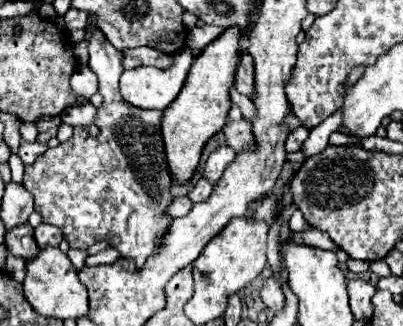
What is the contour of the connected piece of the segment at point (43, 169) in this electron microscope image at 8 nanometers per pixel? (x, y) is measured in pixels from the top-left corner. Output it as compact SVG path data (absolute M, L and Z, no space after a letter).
M98 29L92 31L88 49L90 69L98 75L100 93L104 97L94 115L94 125L100 129L100 133L92 137L86 127L74 127L74 135L70 141L60 143L56 149L48 149L32 165L26 167L24 187L34 195L34 209L42 215L42 221L60 227L64 239L72 249L88 249L96 241L108 241L110 247L118 249L122 257L134 259L136 267L142 267L146 259L154 253L156 243L172 221L164 215L170 205L172 179L166 165L166 153L160 133L162 111L136 109L122 99L118 91L118 81L122 75L122 53L114 49L114 45Z

